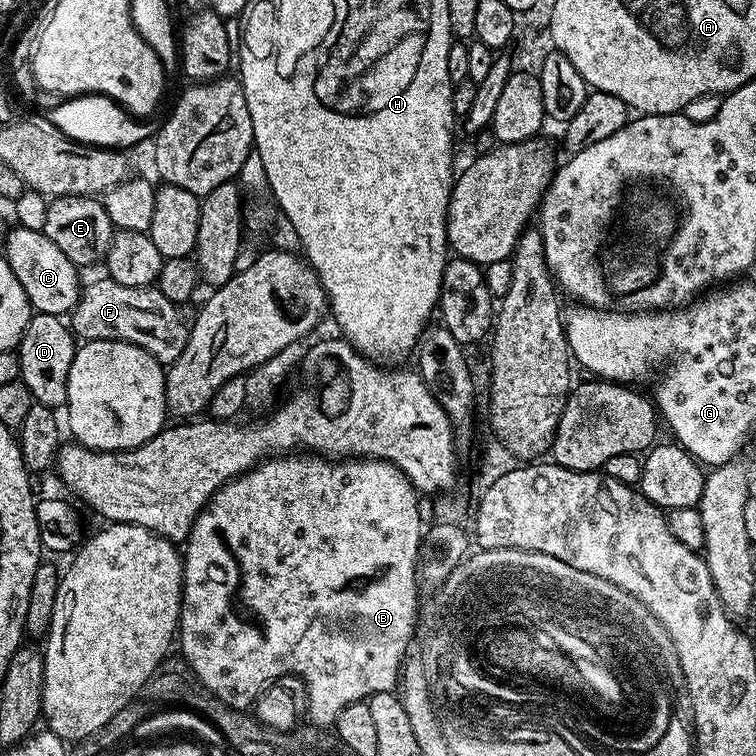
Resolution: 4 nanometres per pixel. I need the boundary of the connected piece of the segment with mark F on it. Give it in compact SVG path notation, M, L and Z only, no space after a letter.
M119 279L96 280L92 285L85 287L80 293L80 301L76 304L76 309L70 313L70 327L81 341L89 340L121 340L130 342L142 350L146 350L152 357L162 365L174 364L182 354L182 350L188 341L186 331L186 320L180 317L181 309L170 302L160 293L159 287L135 288L126 286Z

